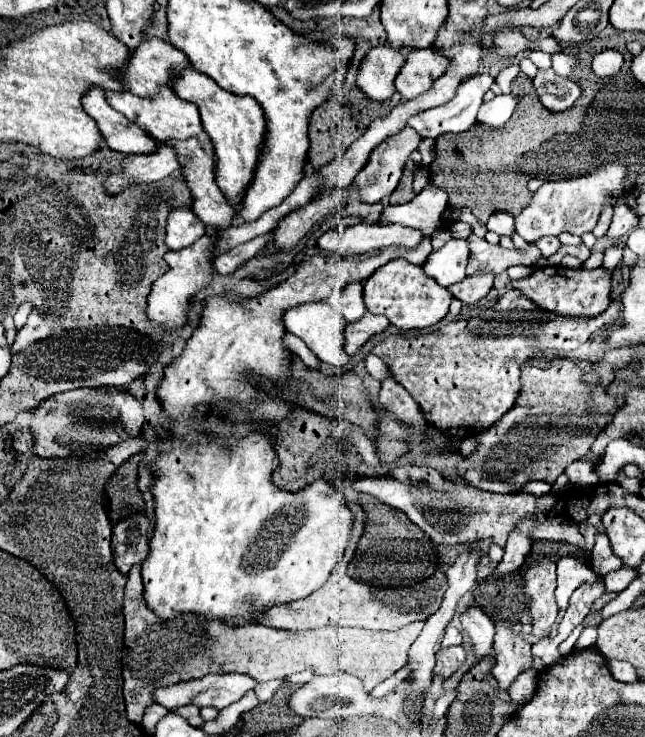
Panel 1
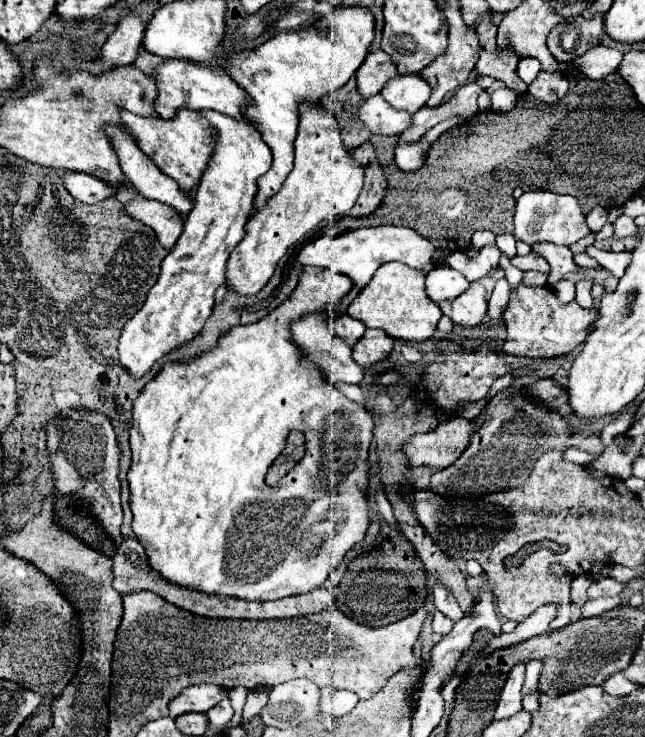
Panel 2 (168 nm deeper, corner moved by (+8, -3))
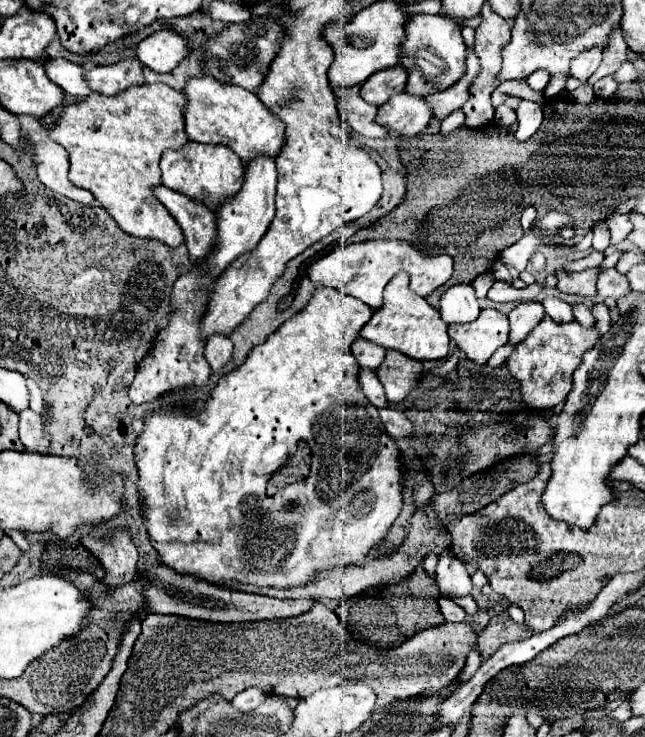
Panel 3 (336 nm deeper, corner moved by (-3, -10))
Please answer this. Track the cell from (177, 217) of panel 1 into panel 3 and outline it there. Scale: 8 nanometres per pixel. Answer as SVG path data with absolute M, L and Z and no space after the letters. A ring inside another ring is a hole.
M167 84L131 86L115 96L91 92L85 100L65 106L59 120L49 130L49 138L59 142L69 152L69 162L71 162L69 180L75 186L91 190L95 198L101 202L101 206L107 208L107 212L115 218L115 222L123 232L137 238L155 238L171 248L183 244L185 240L183 230L179 228L175 218L167 212L167 208L163 208L163 204L155 200L151 188L145 186L145 180L161 180L159 160L163 150L179 148L189 140L183 124L183 104L185 104L185 96Z

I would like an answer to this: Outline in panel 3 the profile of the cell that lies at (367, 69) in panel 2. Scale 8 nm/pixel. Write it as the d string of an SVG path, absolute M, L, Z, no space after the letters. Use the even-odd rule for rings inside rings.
M403 66L385 68L367 78L367 82L361 86L361 98L367 100L369 104L381 106L391 96L403 92L405 84L407 84L407 72Z

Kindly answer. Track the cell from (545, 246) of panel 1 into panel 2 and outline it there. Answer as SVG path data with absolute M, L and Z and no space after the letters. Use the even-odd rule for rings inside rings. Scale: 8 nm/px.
M540 243L540 245L534 245L534 251L542 257L546 257L546 261L552 267L550 277L548 277L550 287L554 287L568 273L576 273L576 275L580 273L580 267L574 263L574 253L568 247L558 247L552 243Z

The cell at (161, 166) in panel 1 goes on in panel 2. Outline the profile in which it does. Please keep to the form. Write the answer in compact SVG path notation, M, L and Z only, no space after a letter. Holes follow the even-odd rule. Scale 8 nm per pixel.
M60 171L64 187L68 187L68 193L82 203L100 203L106 197L112 197L116 189L112 185L106 185L104 181L90 177L86 173L74 173L74 171Z

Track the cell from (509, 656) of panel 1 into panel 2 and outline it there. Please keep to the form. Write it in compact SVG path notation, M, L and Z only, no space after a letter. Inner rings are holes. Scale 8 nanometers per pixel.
M518 663L506 679L506 685L502 689L502 695L494 713L494 721L510 719L522 711L522 693L520 693L522 683L524 683L524 663Z

